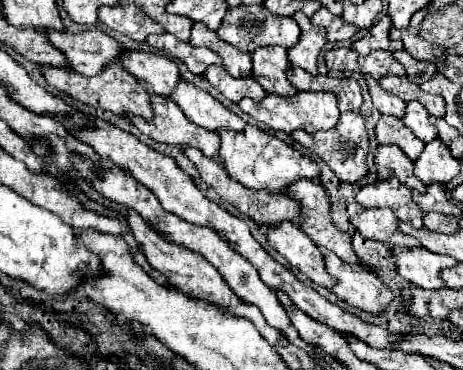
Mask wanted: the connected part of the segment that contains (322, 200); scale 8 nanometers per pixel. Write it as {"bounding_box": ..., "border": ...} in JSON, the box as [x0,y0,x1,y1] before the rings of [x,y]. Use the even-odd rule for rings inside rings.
{"bounding_box":[286,179,364,265],"border":[[[300,179],[298,183],[286,187],[286,195],[302,203],[302,217],[300,217],[302,231],[318,247],[322,247],[322,251],[330,251],[346,263],[364,265],[352,249],[352,237],[336,229],[336,225],[332,223],[330,195],[324,191],[320,183],[316,185],[310,179]]]}

